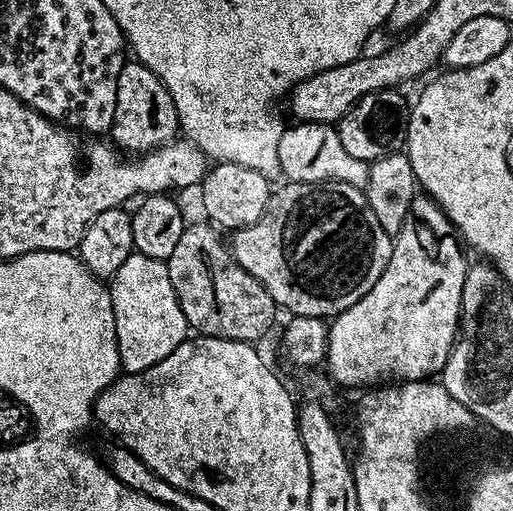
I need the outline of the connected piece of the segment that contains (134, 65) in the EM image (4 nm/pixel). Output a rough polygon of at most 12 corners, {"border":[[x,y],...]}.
{"border":[[136,59],[119,71],[107,133],[122,150],[178,136],[159,78]]}

